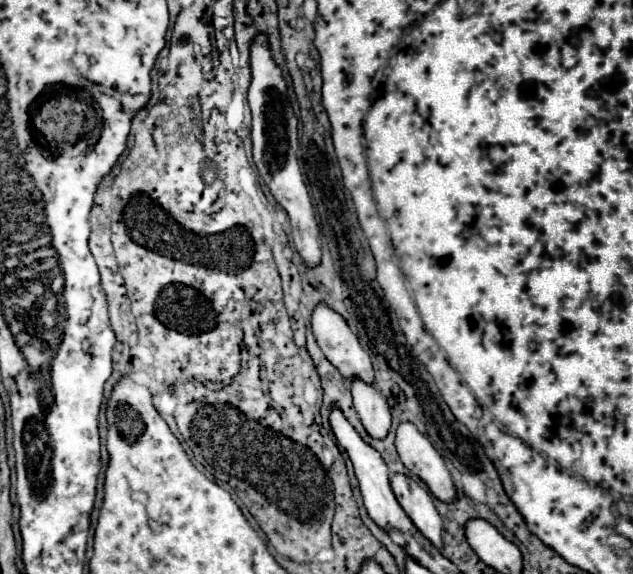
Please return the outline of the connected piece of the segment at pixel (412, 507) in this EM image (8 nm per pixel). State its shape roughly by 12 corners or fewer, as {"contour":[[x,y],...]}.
{"contour":[[404,474],[390,486],[414,526],[440,550],[442,518],[428,490]]}

